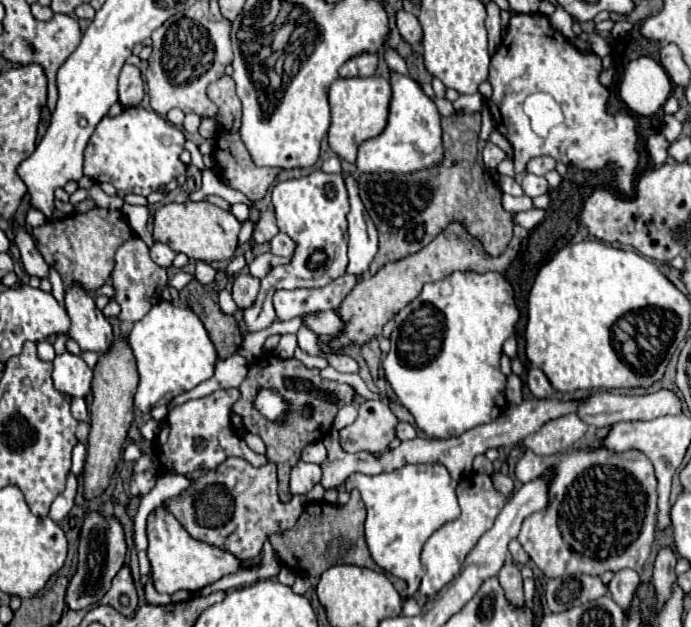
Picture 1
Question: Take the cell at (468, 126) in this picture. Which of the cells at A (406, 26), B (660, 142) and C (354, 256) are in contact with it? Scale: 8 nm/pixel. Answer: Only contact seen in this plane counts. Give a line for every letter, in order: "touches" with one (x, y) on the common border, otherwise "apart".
A: apart
B: apart
C: touches (358, 191)

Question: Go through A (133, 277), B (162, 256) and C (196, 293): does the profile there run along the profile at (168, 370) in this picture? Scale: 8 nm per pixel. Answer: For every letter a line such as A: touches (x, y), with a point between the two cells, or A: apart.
A: touches (149, 310)
B: apart
C: touches (203, 325)

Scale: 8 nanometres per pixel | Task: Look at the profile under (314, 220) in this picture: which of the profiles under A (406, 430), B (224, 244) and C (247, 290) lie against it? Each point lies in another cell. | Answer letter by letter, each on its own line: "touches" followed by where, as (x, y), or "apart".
A: apart
B: apart
C: touches (256, 296)

